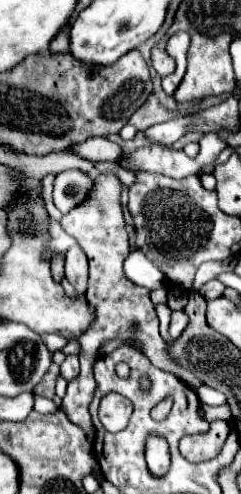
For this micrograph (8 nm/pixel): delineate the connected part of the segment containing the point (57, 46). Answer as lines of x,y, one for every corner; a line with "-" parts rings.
63,30
57,34
57,38
51,42
49,52
67,52
69,50
69,32

